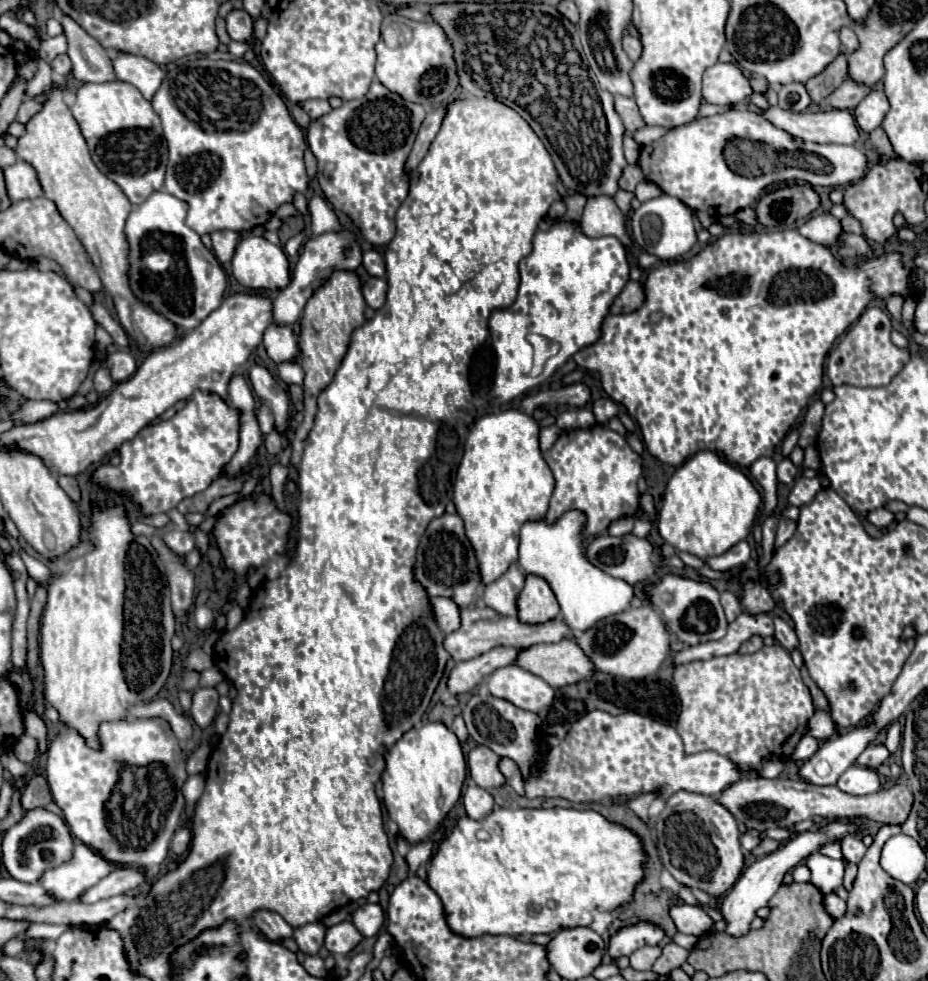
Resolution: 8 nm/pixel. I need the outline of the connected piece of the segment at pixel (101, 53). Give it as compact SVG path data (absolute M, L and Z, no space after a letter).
M63 16L63 30L69 42L67 56L73 62L73 76L81 82L113 82L115 70L111 66L109 52L99 46L77 22L69 16Z

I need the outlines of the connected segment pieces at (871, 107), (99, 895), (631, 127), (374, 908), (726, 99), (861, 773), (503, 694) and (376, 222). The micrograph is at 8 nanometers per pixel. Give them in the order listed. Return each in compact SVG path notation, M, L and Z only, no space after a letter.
M871 90L867 94L867 98L863 98L859 102L853 116L855 116L855 120L863 132L871 132L877 126L881 126L887 110L889 110L889 100L883 94L883 90Z
M119 866L107 878L103 878L97 886L87 890L79 900L93 904L93 902L99 902L99 900L107 900L115 894L127 894L127 892L137 890L145 880L147 880L147 876L141 868Z
M615 96L615 110L619 112L625 128L629 134L633 134L635 130L643 128L645 122L643 122L643 116L639 114L639 108L635 106L635 100L633 98L625 98L625 96Z
M363 904L353 914L353 924L363 936L379 934L383 922L385 922L385 914L379 904Z
M717 62L703 72L703 100L709 104L731 106L751 94L751 86L735 64Z
M853 764L853 766L849 766L841 774L837 786L843 792L847 792L847 794L865 796L865 794L877 792L881 788L881 780L879 780L879 776L877 776L875 770L865 768L865 766L859 766L859 764Z
M505 666L495 670L489 676L489 690L493 696L503 698L517 708L529 710L539 714L553 702L553 688L543 682L539 676L519 668L519 666Z
M373 80L369 92L363 98L343 102L339 108L333 108L329 114L323 114L323 118L313 120L307 130L309 148L319 162L317 180L325 198L335 210L345 212L355 224L355 228L361 230L363 238L373 246L387 246L395 236L395 212L409 192L409 176L405 174L403 166L423 118L423 106L403 100L401 96L389 92L379 80Z

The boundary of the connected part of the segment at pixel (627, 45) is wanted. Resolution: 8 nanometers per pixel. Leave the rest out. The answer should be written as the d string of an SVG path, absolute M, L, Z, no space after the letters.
M629 34L623 38L623 48L625 48L625 52L627 52L627 56L629 56L631 60L639 60L639 54L641 54L641 50L643 50L639 38L637 38L637 36L629 36Z

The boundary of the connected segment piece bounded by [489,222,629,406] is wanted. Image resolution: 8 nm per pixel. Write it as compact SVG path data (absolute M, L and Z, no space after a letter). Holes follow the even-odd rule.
M559 222L553 224L547 232L537 230L533 238L533 252L519 262L519 274L521 274L521 284L513 306L505 310L495 310L489 320L491 344L497 354L495 380L489 394L491 406L507 404L513 398L521 396L523 392L547 382L555 374L555 370L563 366L577 350L593 344L599 338L603 318L609 314L609 306L613 304L615 296L623 290L623 286L629 280L629 262L623 244L615 236L589 238L581 232L577 222ZM527 334L541 334L547 336L551 342L559 344L557 356L549 358L547 364L543 366L543 372L535 378L529 376L529 370L533 366L533 354L527 354Z

